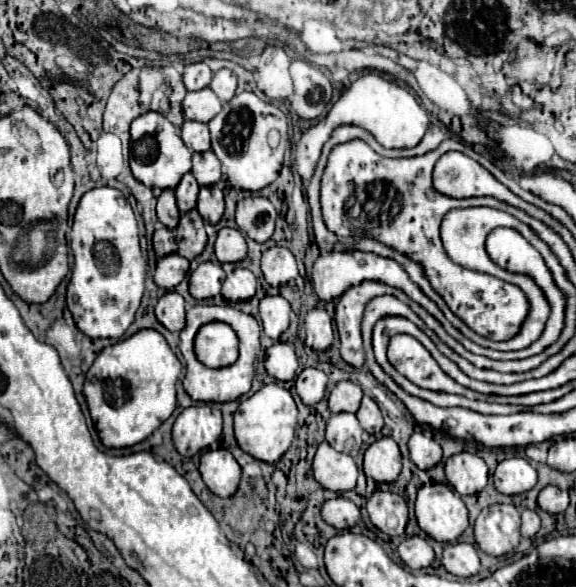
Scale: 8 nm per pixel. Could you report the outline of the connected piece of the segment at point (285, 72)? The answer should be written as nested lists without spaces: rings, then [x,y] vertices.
[[[267,45],[259,57],[259,65],[255,69],[257,87],[269,99],[287,99],[293,91],[291,75],[289,75],[291,57],[283,47]]]

